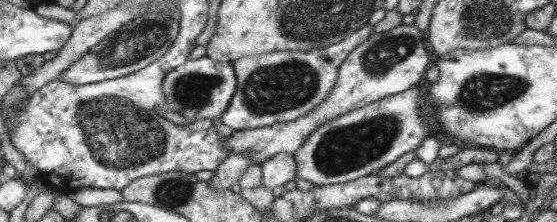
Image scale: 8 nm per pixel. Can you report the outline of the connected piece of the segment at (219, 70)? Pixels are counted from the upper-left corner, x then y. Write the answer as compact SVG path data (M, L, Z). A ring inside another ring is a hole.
M208 57L188 60L166 73L163 82L166 102L164 108L170 112L178 112L190 122L202 118L218 118L226 112L237 89L237 76L230 62L218 62Z

